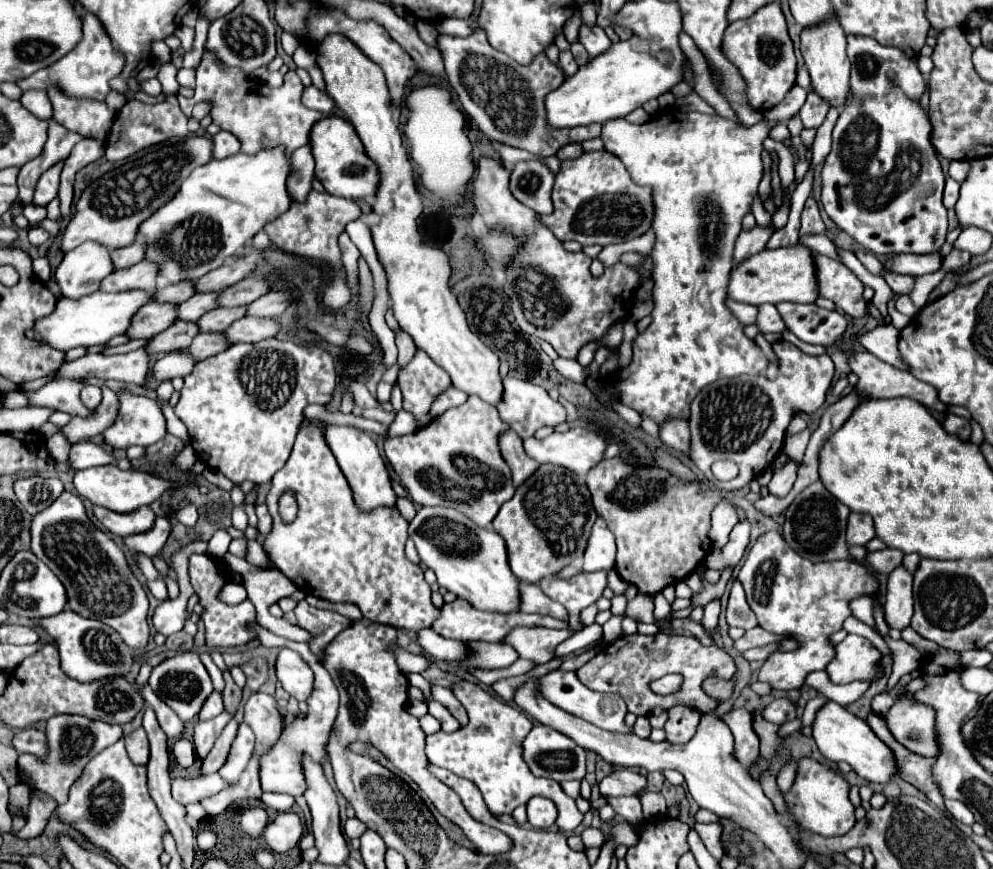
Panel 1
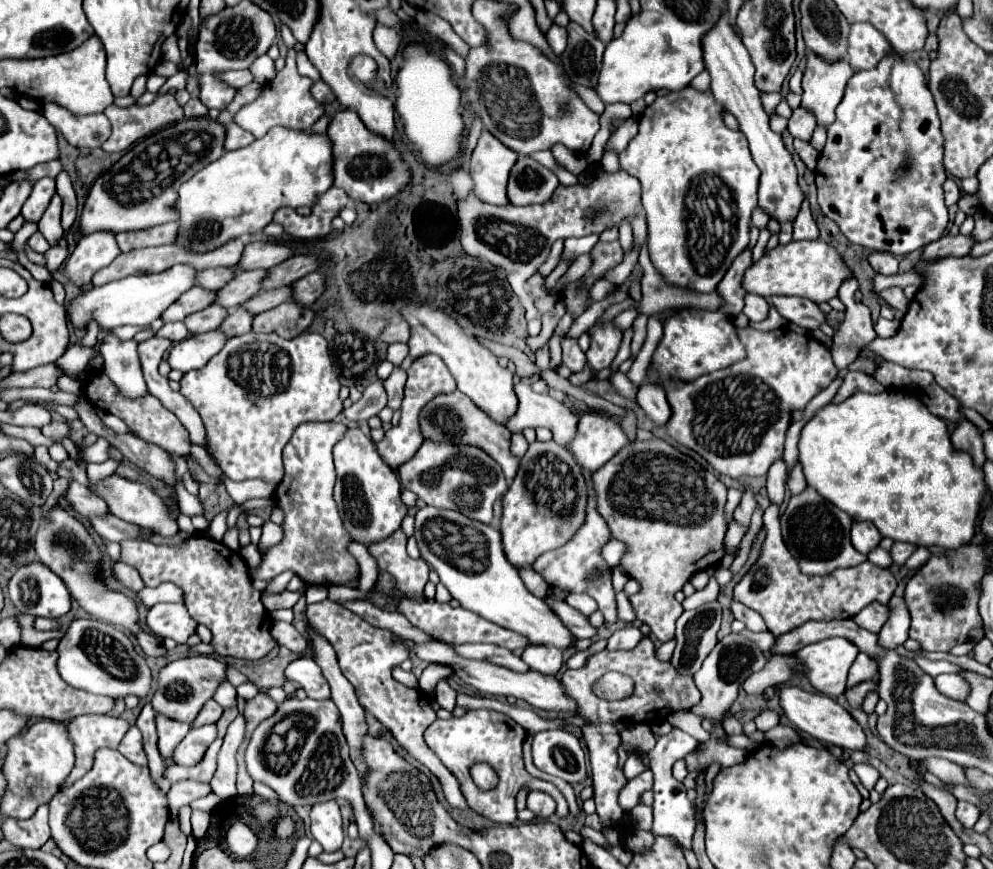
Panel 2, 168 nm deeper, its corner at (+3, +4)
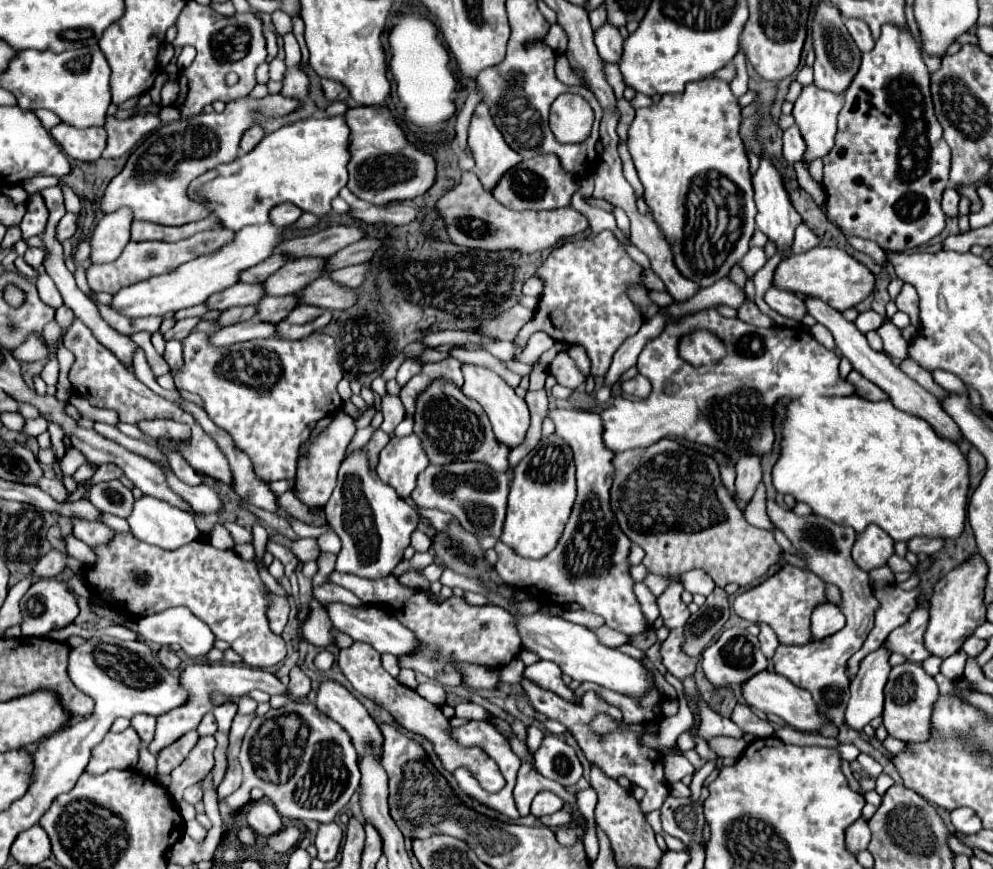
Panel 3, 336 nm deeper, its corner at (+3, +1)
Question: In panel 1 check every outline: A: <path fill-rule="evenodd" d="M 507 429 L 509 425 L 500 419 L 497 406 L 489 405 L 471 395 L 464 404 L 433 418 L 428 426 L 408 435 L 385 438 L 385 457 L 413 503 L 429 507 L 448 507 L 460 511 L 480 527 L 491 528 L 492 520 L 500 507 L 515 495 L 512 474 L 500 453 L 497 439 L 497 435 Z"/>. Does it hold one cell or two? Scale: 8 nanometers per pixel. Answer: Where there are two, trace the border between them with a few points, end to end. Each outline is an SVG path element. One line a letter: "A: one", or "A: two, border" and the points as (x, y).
A: one

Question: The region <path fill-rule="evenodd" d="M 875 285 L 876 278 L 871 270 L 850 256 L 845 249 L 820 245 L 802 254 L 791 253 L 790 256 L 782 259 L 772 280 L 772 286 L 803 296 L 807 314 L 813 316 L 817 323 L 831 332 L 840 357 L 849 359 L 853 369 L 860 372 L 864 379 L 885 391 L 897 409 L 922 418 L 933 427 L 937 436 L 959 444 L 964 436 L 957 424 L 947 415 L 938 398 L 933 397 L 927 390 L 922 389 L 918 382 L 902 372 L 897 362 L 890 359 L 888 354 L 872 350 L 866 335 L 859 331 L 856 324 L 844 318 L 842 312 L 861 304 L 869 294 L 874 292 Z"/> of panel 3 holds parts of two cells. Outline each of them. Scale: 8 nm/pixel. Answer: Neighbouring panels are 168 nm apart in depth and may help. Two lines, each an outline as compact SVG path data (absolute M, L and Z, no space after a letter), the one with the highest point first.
M818 245L808 252L792 254L782 259L774 272L772 286L819 298L834 310L845 312L856 308L865 298L874 292L876 278L865 264L850 256L845 249Z
M804 295L803 302L805 303L805 309L807 314L813 316L817 323L822 324L831 332L835 342L836 351L838 351L840 357L849 359L853 369L860 372L864 379L873 382L888 394L891 402L894 406L912 416L922 418L925 422L933 427L933 431L937 433L937 436L950 440L954 444L959 444L963 440L963 434L957 424L947 415L944 408L941 406L937 397L933 397L927 390L922 389L918 382L915 382L913 378L907 376L905 372L898 367L895 360L890 359L888 354L882 352L876 352L872 350L867 341L866 335L856 327L856 324L849 322L844 318L843 313L839 310L834 310L829 304L822 302L819 298L814 296Z

